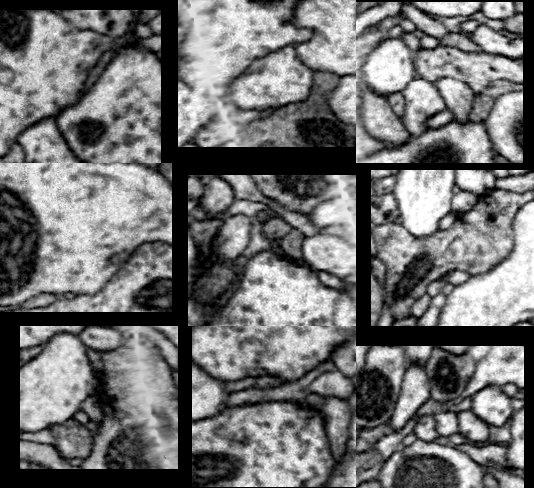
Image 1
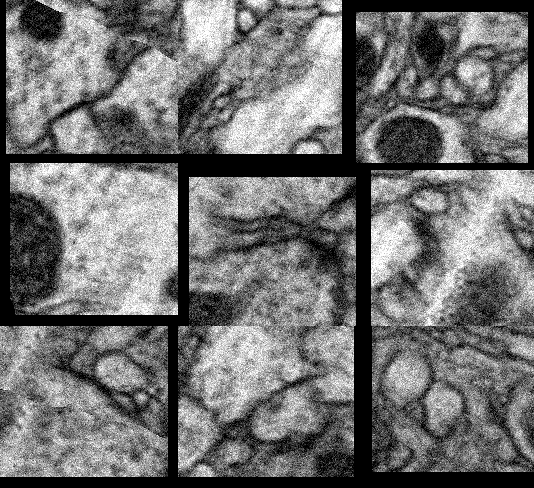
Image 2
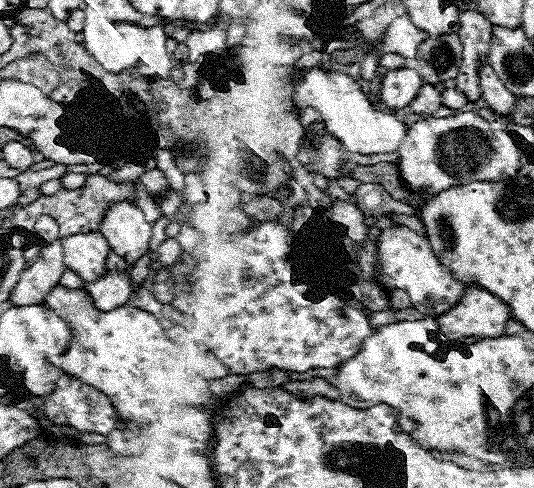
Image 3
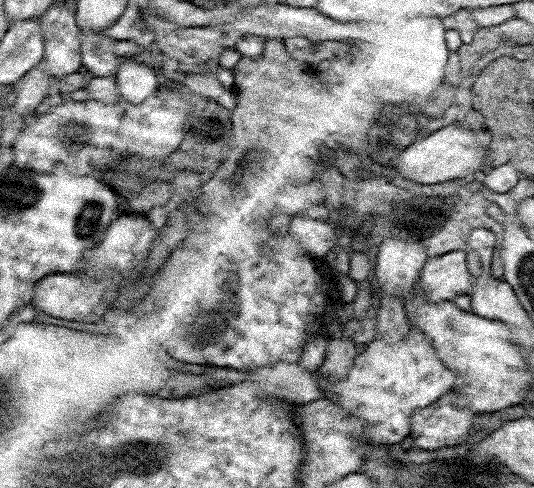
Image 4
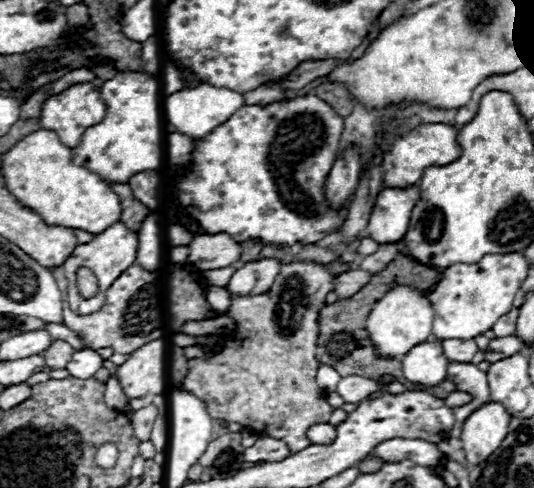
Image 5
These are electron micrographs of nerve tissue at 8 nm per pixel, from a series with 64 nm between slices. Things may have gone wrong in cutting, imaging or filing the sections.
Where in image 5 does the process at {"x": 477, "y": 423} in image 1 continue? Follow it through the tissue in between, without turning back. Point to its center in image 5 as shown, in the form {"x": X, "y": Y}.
{"x": 457, "y": 351}

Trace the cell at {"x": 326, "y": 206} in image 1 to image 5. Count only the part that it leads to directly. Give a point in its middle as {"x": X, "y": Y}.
{"x": 256, "y": 277}

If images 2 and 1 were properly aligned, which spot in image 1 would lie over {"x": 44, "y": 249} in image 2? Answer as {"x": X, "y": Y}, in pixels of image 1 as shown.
{"x": 20, "y": 240}

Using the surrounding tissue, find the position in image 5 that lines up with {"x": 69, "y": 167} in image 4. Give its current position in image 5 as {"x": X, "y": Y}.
{"x": 466, "y": 271}

